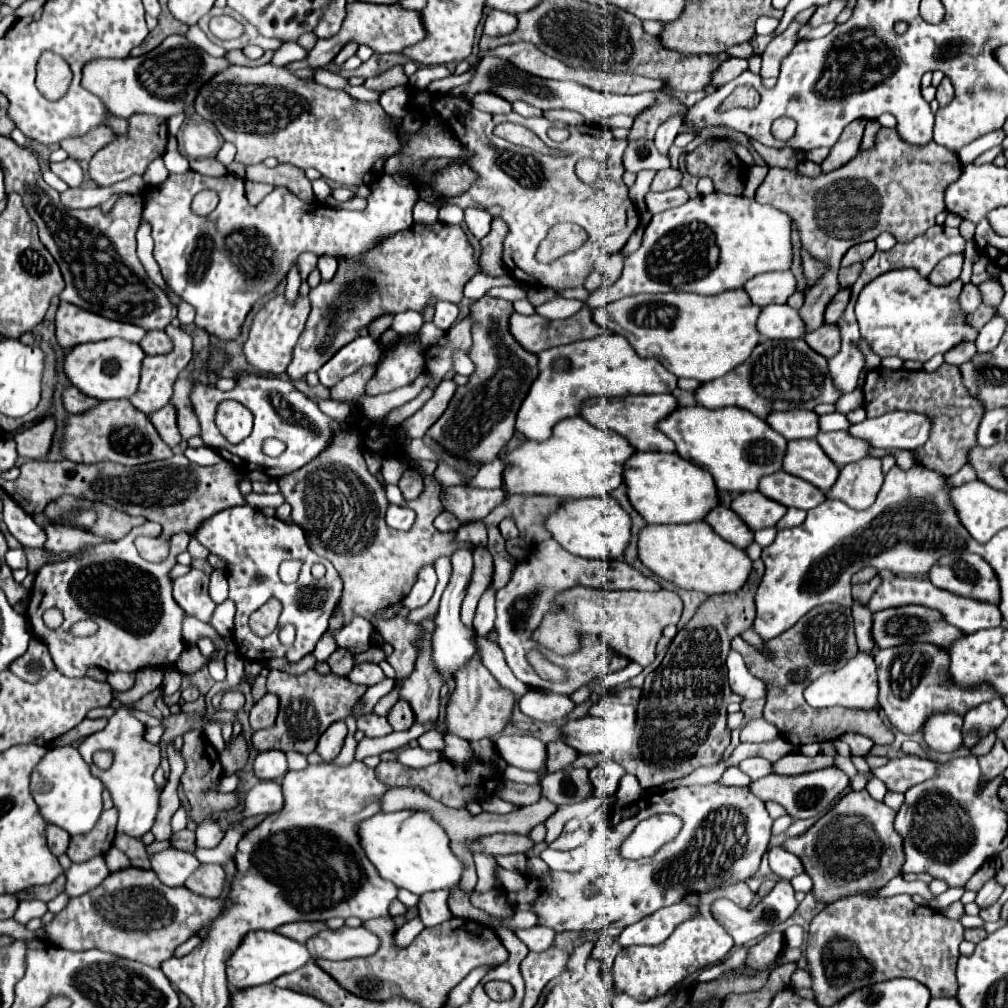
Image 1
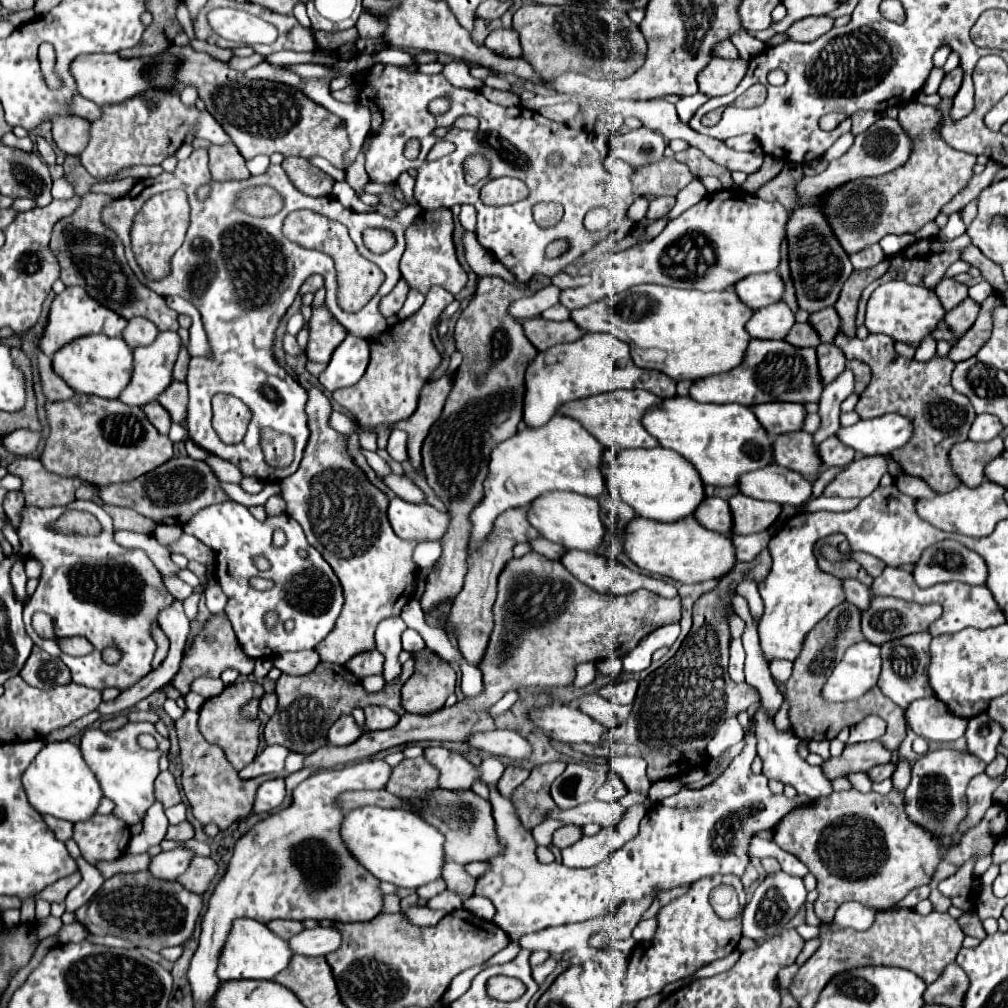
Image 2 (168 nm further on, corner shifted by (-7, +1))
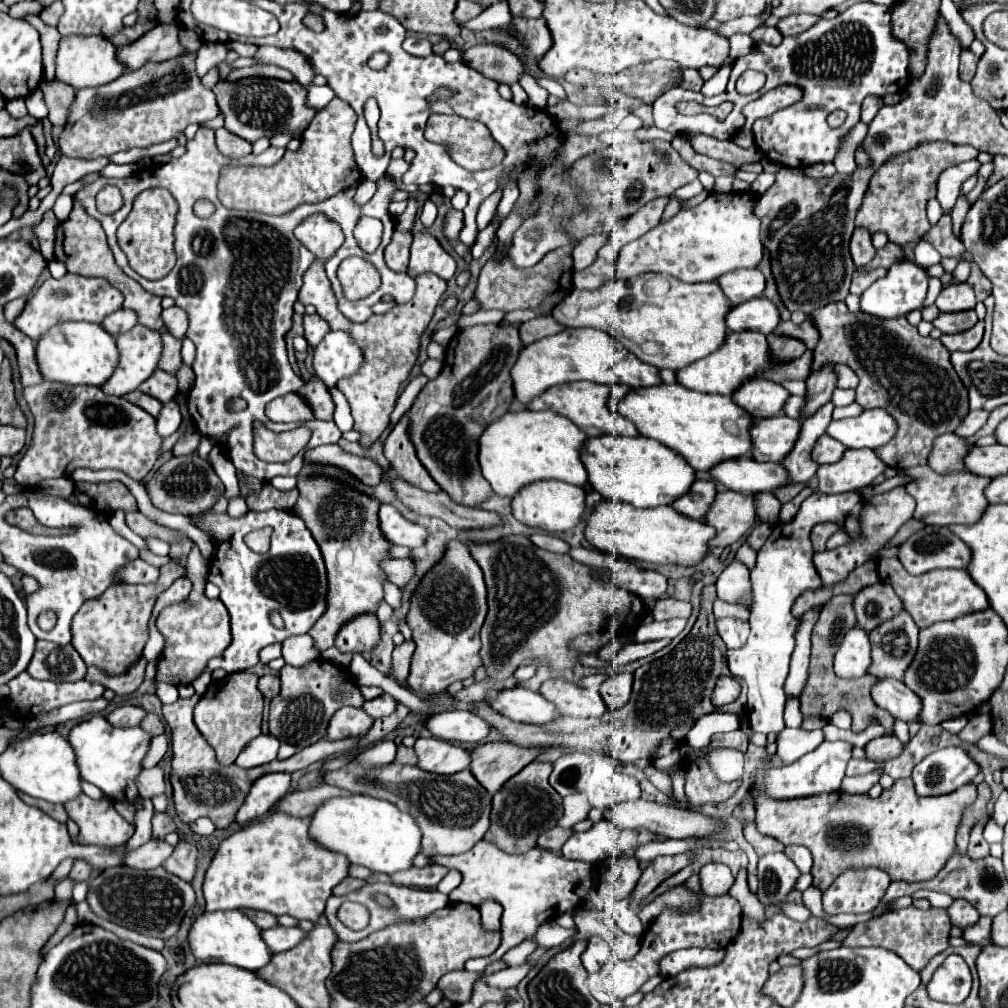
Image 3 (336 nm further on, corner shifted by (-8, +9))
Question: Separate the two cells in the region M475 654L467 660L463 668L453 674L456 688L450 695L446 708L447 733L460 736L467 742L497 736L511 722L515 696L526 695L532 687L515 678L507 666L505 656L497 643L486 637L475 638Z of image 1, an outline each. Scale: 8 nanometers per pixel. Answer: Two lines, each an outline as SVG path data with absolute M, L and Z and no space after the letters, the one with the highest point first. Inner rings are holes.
M483 636L475 638L475 644L480 649L483 664L501 686L511 690L513 694L520 696L526 695L531 691L532 687L516 679L513 672L510 671L504 653L501 651L501 648L498 647L497 643L492 643L492 641L487 640L486 637Z
M478 647L475 654L467 660L466 665L455 671L453 677L456 688L446 704L447 733L460 736L467 742L486 738L493 739L511 722L516 700L514 694L511 690L501 686L485 667Z

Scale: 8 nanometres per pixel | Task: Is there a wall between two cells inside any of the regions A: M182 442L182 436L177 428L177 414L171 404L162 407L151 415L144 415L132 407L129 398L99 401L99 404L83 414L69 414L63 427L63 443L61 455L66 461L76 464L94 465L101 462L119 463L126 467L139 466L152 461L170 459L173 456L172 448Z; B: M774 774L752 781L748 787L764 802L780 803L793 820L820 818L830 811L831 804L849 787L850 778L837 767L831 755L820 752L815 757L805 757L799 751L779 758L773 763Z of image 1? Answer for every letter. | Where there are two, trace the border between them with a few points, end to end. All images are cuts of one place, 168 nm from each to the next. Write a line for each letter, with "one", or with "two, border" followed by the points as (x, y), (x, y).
A: two, border (148, 416), (151, 425), (158, 435), (172, 447)
B: two, border (836, 766), (813, 770), (810, 773), (774, 774)

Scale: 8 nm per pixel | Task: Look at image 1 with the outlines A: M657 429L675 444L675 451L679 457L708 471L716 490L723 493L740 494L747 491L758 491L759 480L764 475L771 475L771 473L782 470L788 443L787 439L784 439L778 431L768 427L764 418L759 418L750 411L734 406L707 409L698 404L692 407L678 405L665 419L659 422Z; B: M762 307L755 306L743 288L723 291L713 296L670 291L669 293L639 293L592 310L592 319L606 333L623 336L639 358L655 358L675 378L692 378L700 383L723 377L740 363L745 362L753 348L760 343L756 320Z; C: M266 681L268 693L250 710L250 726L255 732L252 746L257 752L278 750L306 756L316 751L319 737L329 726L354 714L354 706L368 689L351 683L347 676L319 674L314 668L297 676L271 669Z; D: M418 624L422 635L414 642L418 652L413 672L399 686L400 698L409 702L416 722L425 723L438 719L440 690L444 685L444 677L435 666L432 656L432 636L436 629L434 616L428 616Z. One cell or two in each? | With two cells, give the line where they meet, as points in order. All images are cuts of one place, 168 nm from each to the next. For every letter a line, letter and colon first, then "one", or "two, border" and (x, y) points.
A: one
B: one
C: two, border (268, 692), (273, 693), (278, 699), (274, 723), (254, 731)
D: one

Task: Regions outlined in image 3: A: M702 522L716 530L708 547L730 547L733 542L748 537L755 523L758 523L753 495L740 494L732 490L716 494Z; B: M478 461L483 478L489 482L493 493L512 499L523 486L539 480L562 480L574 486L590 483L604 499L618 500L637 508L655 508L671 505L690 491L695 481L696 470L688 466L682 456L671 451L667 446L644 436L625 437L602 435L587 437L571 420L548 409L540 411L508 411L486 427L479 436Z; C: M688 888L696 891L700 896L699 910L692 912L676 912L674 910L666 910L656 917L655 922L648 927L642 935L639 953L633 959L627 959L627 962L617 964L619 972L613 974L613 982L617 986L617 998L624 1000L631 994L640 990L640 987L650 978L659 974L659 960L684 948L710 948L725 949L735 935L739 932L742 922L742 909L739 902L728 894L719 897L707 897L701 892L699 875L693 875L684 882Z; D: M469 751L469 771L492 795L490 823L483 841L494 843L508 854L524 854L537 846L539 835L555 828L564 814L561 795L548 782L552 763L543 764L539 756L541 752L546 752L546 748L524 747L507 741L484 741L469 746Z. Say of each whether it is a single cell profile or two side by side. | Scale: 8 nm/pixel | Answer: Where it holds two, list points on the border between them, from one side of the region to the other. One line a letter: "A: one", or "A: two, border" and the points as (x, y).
A: one
B: two, border (588, 437), (583, 442), (579, 454), (588, 481)
C: one
D: two, border (539, 759), (527, 763), (492, 795)

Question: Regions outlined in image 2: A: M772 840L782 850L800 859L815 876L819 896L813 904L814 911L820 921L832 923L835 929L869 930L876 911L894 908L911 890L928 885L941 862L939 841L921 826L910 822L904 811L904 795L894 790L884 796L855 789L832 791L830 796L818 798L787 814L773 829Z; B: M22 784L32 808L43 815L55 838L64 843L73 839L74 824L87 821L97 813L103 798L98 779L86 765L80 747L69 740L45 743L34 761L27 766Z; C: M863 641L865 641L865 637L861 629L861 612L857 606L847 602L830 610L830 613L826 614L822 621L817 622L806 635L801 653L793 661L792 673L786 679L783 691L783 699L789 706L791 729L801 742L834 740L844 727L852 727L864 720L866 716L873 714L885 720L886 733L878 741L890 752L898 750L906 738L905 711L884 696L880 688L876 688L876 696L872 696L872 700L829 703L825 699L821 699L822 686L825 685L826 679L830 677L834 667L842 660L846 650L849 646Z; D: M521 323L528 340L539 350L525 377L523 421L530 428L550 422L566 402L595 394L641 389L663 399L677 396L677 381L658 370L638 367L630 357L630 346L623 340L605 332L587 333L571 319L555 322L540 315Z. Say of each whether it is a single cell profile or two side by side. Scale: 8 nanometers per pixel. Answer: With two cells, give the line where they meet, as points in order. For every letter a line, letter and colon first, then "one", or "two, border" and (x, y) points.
A: two, border (876, 910), (858, 901), (848, 900), (836, 910), (832, 922)
B: two, border (43, 815), (53, 815), (59, 819), (70, 821), (73, 824)
C: one
D: two, border (587, 333), (584, 333), (574, 341), (556, 343), (539, 352)

